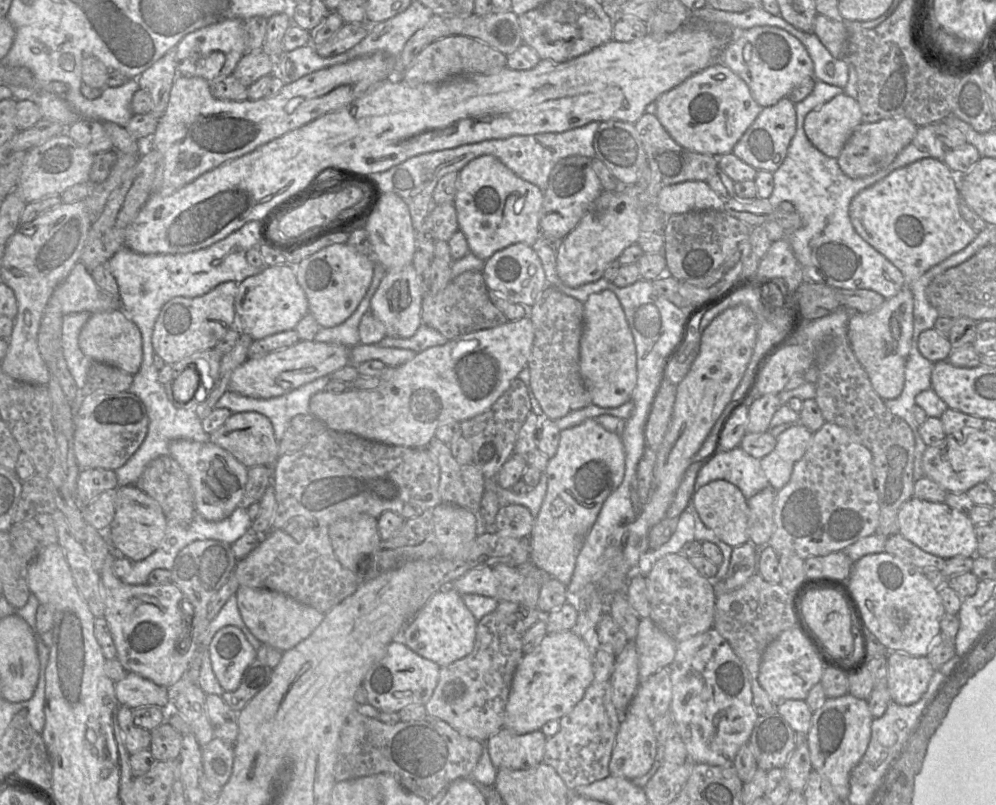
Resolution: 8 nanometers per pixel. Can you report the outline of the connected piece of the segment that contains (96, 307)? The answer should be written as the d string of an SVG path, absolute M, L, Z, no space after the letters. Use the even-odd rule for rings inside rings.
M81 262L57 286L52 297L58 299L63 315L79 312L94 314L121 309L119 296L112 296L101 290L91 272Z

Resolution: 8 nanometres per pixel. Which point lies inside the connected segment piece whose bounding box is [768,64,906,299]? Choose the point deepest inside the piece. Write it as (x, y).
(829, 250)

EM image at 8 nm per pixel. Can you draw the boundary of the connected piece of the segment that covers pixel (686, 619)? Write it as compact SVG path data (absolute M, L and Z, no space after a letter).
M670 553L656 560L646 575L651 607L650 618L676 641L713 628L716 595L711 580L702 576L682 553Z

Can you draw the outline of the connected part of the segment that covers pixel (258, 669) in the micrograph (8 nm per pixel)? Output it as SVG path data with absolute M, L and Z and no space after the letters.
M256 658L246 668L238 689L233 692L224 691L221 697L232 710L241 711L258 692L268 685L272 670Z

